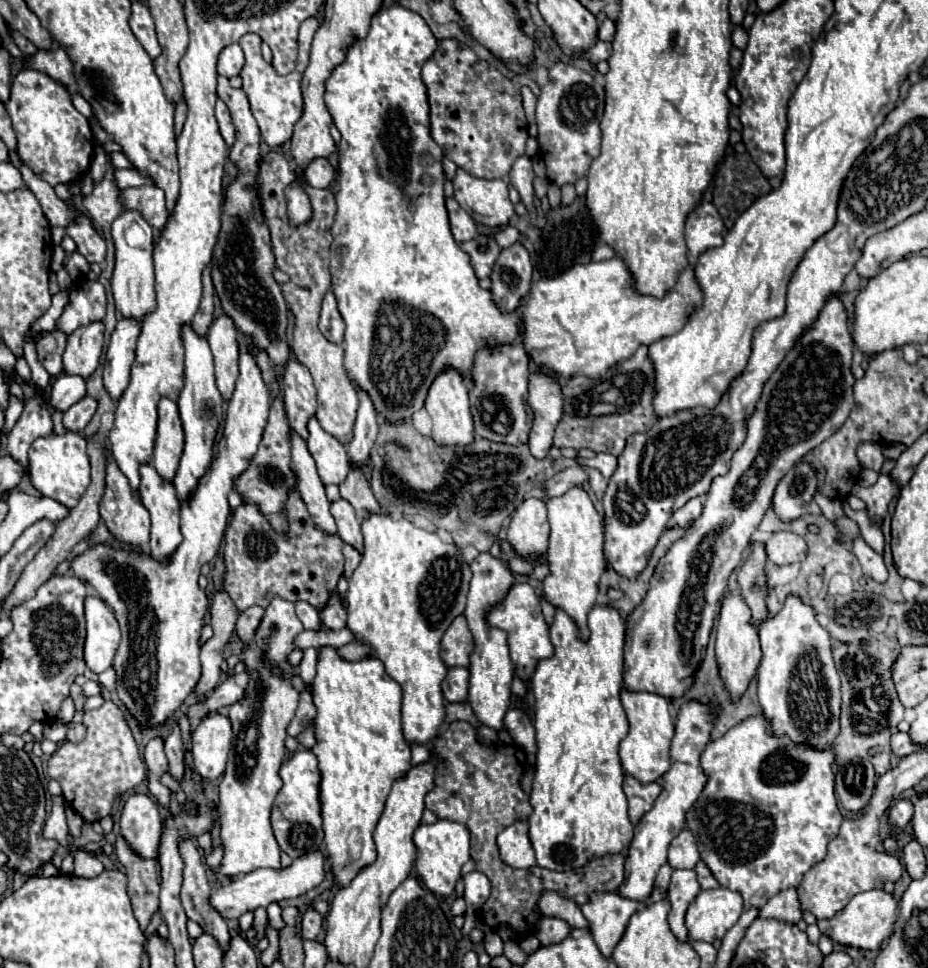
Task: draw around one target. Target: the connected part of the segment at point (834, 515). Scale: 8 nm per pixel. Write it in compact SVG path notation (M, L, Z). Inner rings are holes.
M818 487L818 493L814 495L814 501L816 501L818 507L822 509L824 517L830 519L832 523L836 523L840 517L846 517L846 513L844 513L842 507L840 507L840 501L838 501L838 499L828 499L828 497L824 497L824 495L820 493L820 487Z

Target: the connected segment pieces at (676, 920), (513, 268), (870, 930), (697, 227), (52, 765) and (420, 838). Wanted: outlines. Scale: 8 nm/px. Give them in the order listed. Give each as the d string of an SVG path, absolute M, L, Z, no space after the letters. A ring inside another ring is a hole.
M676 869L672 873L672 881L670 881L670 887L667 891L667 897L671 903L668 924L672 933L682 941L688 939L685 914L698 893L700 893L700 885L698 885L694 869Z
M520 243L502 249L490 273L490 293L494 305L502 313L518 311L522 299L530 293L530 277L532 263L528 251Z
M872 889L866 893L854 895L846 905L846 909L838 913L838 917L820 919L818 927L822 933L828 933L836 943L842 943L848 947L860 947L860 949L878 949L894 933L898 909L900 909L900 901L892 893L884 889Z
M700 201L686 217L686 245L690 259L696 261L706 249L720 247L724 223L710 201Z
M106 701L100 709L86 711L86 739L78 745L62 743L48 761L48 775L62 787L64 799L86 821L100 821L114 805L114 797L146 779L146 765L140 759L132 729L118 705Z
M438 819L432 825L420 825L414 833L414 843L418 847L418 857L416 857L416 871L426 885L436 895L450 897L454 893L456 881L460 877L462 865L470 859L470 831L466 825L448 821L448 819Z

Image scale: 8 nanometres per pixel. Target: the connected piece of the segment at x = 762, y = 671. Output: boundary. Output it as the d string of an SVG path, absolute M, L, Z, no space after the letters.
M790 593L778 615L764 621L760 627L762 659L756 673L758 679L758 701L764 709L764 715L770 717L772 733L786 733L792 741L806 741L818 749L834 745L840 723L840 677L832 659L832 639L828 631L816 621L812 605L806 605L798 595Z

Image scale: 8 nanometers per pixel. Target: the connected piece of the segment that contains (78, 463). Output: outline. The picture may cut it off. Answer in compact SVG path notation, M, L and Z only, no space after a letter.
M66 431L64 435L46 435L32 443L28 451L28 475L32 485L44 495L66 507L78 505L82 493L90 483L90 461L86 453L86 439L78 431Z

